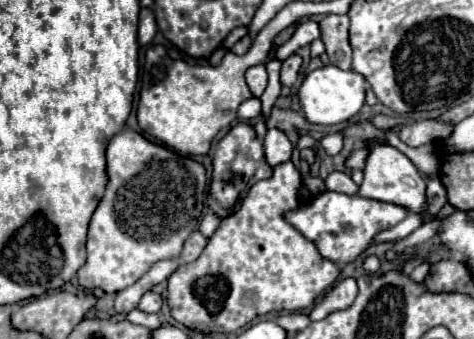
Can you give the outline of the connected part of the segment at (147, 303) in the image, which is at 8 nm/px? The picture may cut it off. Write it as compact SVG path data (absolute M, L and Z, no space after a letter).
M147 291L141 301L139 301L139 309L145 311L145 313L159 313L161 309L161 295L153 293L153 291Z

